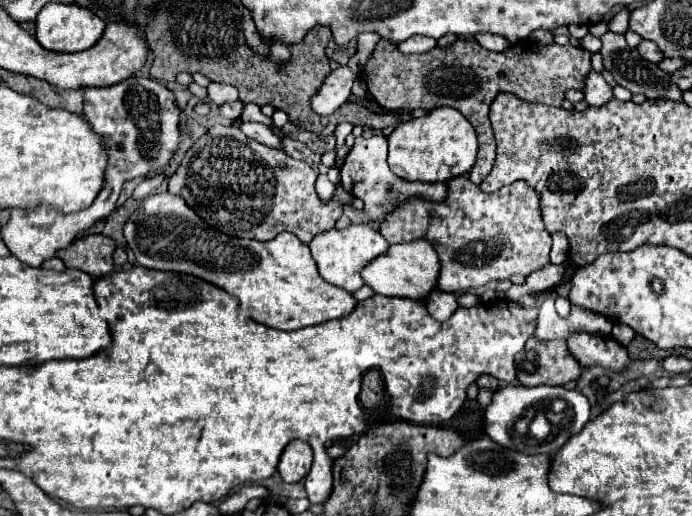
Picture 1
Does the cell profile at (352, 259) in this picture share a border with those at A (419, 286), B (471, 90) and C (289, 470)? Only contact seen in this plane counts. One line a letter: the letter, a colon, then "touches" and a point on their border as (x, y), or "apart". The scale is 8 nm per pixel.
A: touches (371, 262)
B: apart
C: apart

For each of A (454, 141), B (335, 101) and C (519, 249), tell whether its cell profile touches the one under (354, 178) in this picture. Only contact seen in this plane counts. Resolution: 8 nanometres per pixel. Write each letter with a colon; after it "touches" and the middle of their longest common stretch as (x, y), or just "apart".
A: touches (393, 172)
B: apart
C: touches (403, 202)

